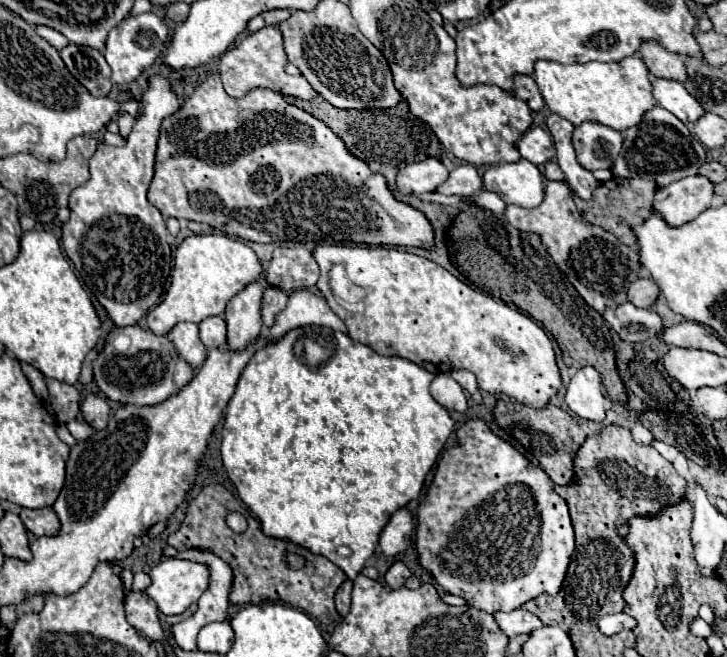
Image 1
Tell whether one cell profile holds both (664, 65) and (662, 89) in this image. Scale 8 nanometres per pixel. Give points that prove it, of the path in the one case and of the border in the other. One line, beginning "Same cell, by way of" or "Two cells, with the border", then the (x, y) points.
Two cells, with the border (652, 78), (668, 79), (678, 81), (679, 83), (683, 84)

